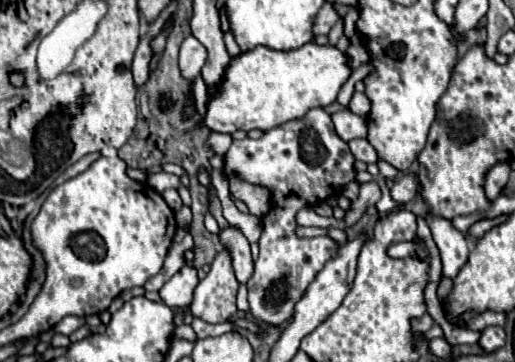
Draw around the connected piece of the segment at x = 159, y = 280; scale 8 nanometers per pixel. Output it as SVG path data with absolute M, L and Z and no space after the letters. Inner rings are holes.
M184 236L184 240L180 244L172 244L170 250L168 250L168 256L166 256L166 262L162 266L162 270L150 278L144 288L146 290L160 290L164 282L168 282L182 266L184 266L184 252L186 250L192 250L194 248L194 238L192 236Z

